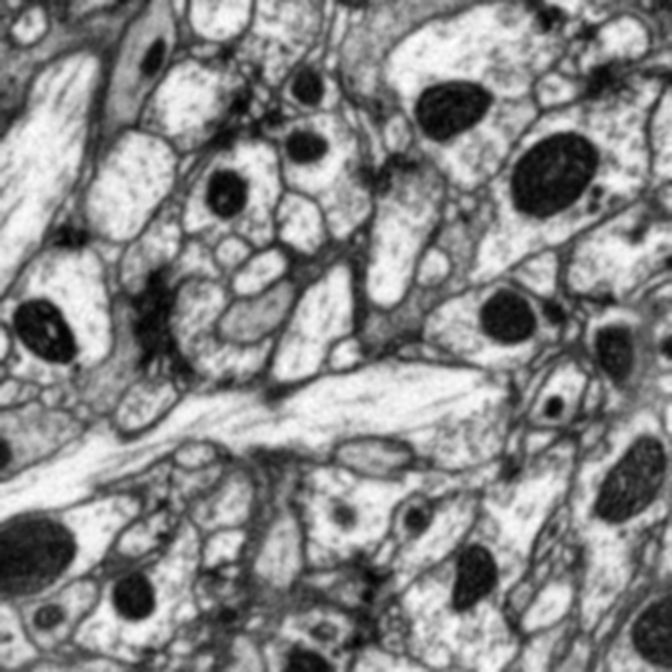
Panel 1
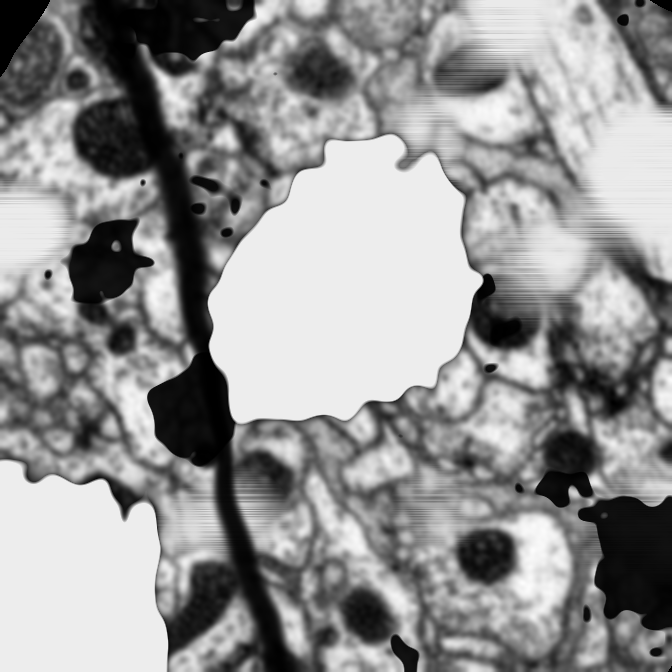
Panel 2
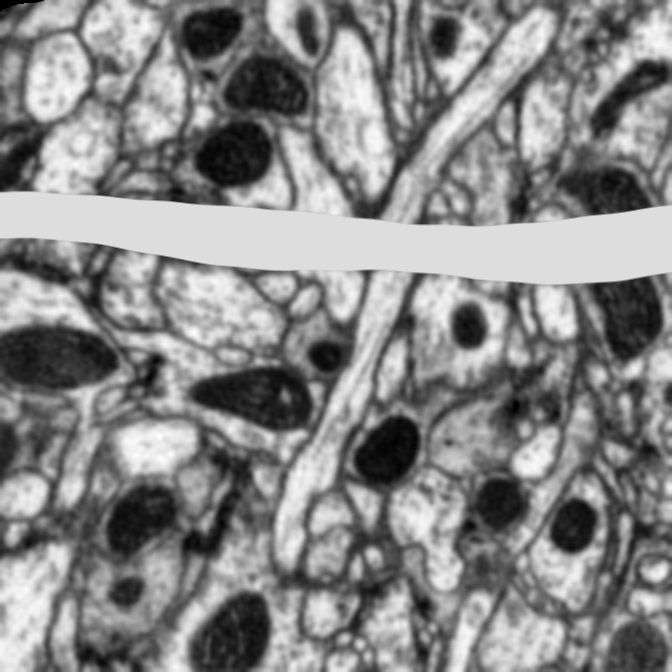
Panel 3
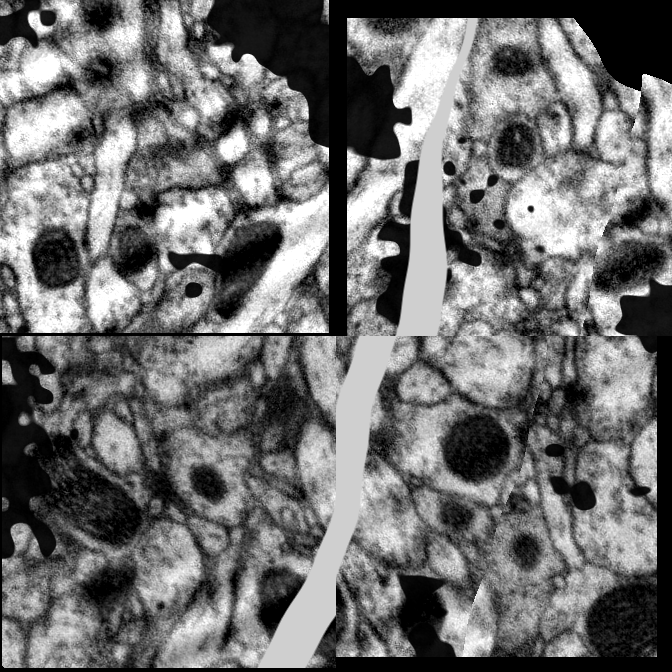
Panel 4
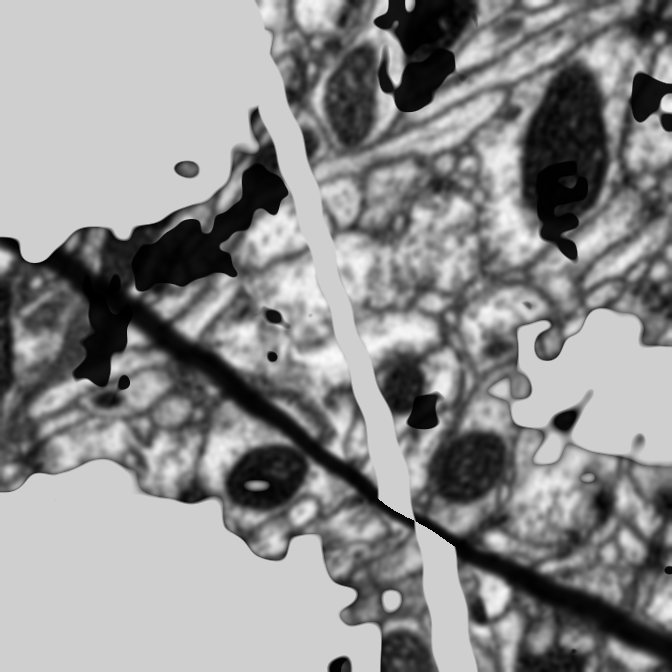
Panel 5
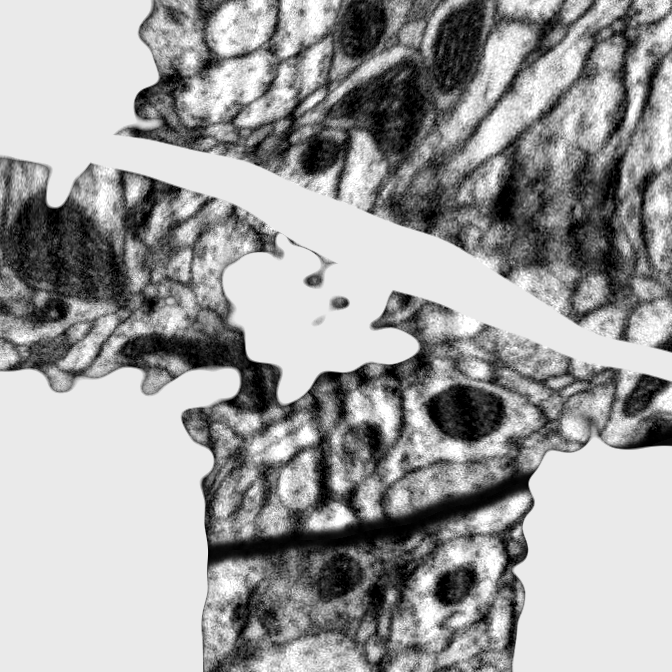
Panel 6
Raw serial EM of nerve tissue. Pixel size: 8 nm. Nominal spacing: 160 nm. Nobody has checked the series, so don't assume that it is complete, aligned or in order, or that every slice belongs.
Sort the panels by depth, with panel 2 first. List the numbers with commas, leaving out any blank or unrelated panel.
2, 1, 4, 3, 6, 5

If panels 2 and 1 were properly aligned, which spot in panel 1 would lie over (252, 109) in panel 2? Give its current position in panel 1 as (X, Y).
(145, 511)

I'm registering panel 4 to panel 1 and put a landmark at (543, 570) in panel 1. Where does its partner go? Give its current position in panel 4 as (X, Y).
(0, 314)

